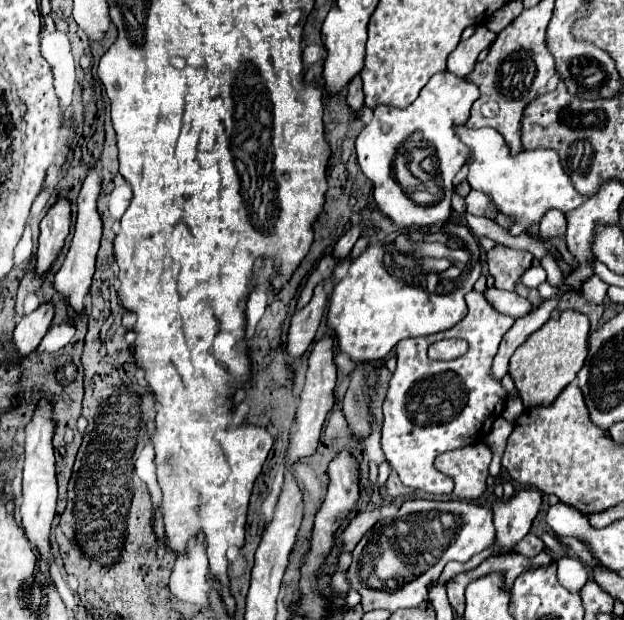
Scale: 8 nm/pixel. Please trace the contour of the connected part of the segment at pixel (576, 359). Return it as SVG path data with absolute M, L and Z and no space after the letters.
M563 311L551 317L539 331L529 335L529 339L519 345L519 349L515 349L509 361L509 375L525 409L535 405L551 405L559 393L577 377L587 357L587 333L589 319L583 313Z

